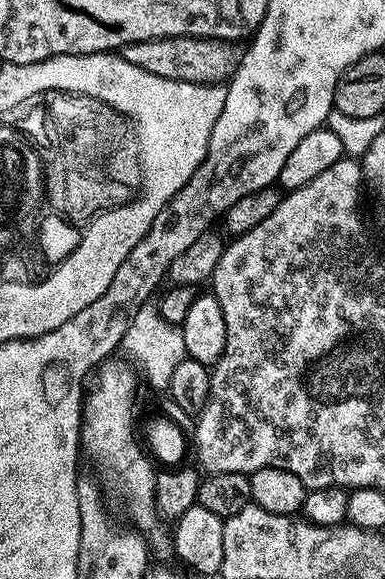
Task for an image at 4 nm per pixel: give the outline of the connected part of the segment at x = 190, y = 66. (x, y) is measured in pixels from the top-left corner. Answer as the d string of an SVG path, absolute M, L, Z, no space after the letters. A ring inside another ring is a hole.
M174 35L164 39L150 39L140 43L129 43L122 48L121 54L129 65L145 69L145 73L154 73L156 77L165 77L169 81L182 83L205 83L223 85L238 69L241 51L234 42L225 39L200 39L197 35Z

